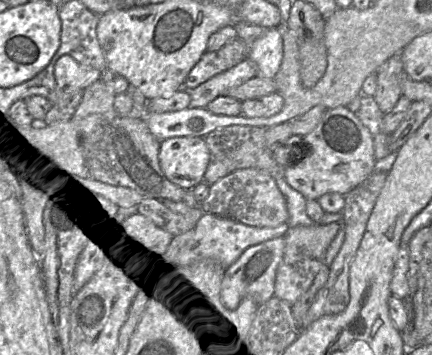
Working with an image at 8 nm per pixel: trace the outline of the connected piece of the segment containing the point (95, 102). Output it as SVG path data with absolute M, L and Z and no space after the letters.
M99 79L84 90L82 100L70 119L79 134L87 175L103 183L128 187L144 198L185 202L190 207L196 207L198 203L190 190L173 184L165 177L158 158L160 142L150 132L146 122L142 118L120 116L114 109L114 99L114 93Z

